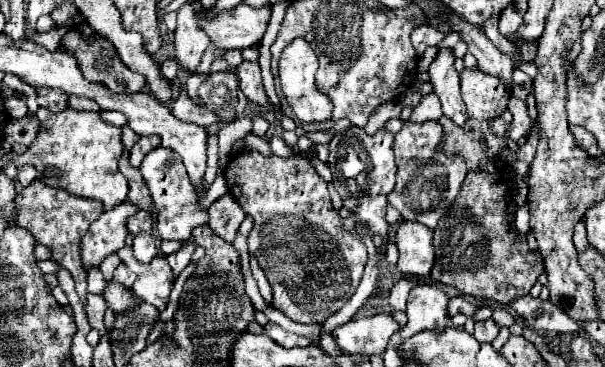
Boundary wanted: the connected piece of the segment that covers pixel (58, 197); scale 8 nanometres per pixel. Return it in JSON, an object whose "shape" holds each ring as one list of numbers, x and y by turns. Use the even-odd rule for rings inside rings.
{"shape":[[34,181,28,185,18,197,16,197,16,225,28,229,36,243,46,245,52,251,52,259,58,261,62,267,66,267,72,273,72,279,76,283,76,293,80,297,83,306,86,306,87,272,80,265,80,241,86,235,90,223,94,223,102,213,104,207,96,199,82,199,74,197,68,191,52,189,44,185,42,181]]}

